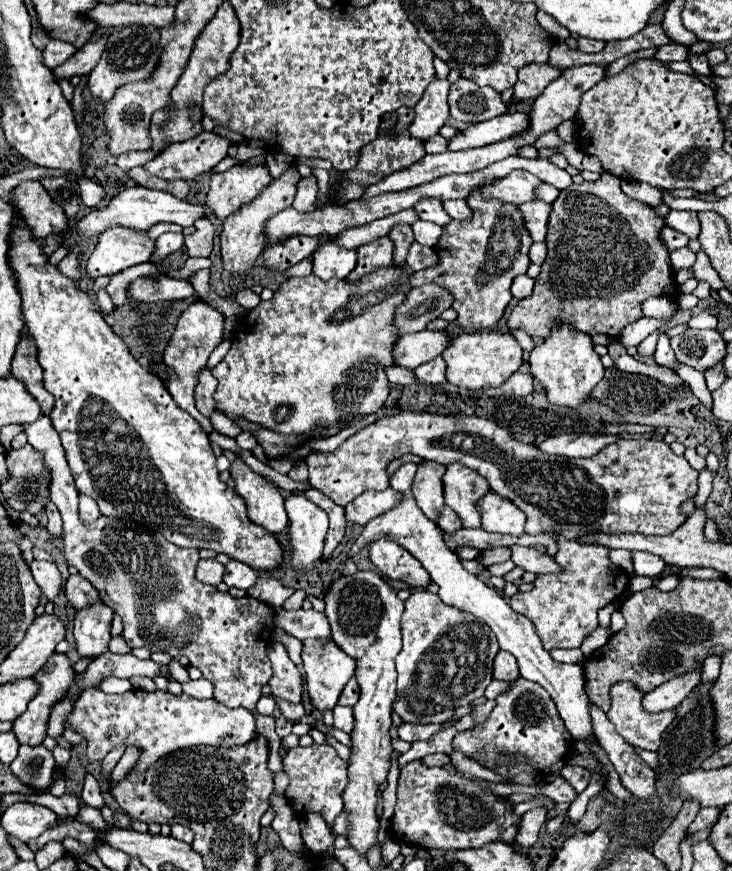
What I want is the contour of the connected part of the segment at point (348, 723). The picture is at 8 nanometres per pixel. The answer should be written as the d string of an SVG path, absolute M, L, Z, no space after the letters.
M335 706L333 708L333 714L335 714L335 728L343 730L343 732L351 732L353 730L353 710L349 706Z

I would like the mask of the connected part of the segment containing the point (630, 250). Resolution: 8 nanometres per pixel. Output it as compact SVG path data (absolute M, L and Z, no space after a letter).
M603 172L597 182L571 184L561 190L559 198L553 202L553 212L549 218L547 248L549 254L541 266L541 274L535 280L535 290L529 298L517 302L509 316L511 330L525 330L527 334L537 334L541 338L549 336L551 328L559 322L571 324L587 334L605 334L611 338L621 338L623 328L639 320L641 304L651 296L675 296L677 284L673 268L669 264L669 250L661 242L661 228L665 218L655 214L653 208L633 200L621 192L619 178Z

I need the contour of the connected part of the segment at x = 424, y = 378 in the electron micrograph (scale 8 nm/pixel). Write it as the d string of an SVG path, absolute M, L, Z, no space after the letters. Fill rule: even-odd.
M441 356L421 364L417 370L417 382L419 384L441 384L445 382L445 360Z

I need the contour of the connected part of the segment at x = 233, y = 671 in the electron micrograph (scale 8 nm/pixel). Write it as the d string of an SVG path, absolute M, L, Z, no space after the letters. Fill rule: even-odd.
M21 334L11 372L17 380L25 382L29 394L41 404L39 418L23 428L29 444L45 454L45 464L51 472L51 502L63 518L63 554L67 564L75 566L79 574L97 588L99 598L123 618L123 638L131 648L149 646L151 652L167 652L171 658L187 656L191 666L199 668L203 676L213 682L217 702L229 708L243 706L251 710L257 718L257 734L263 734L271 746L269 768L271 772L279 772L283 764L277 754L281 738L275 734L275 720L273 716L267 718L255 712L255 704L261 698L261 686L273 676L267 646L273 636L275 610L251 596L233 598L231 594L219 592L215 586L199 582L195 578L199 562L197 548L177 548L161 534L137 530L137 524L129 520L101 516L95 524L81 522L77 512L79 492L73 484L59 434L49 420L53 396L43 388L43 370L37 362L35 342L29 334Z

